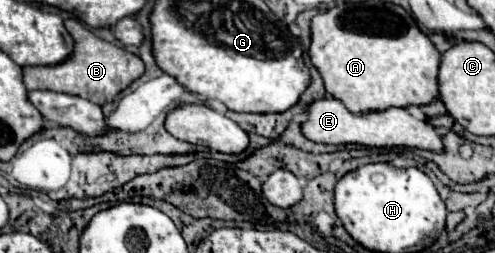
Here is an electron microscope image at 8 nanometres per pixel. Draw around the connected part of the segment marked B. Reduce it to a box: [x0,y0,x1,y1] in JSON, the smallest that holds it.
[22,19,144,105]

